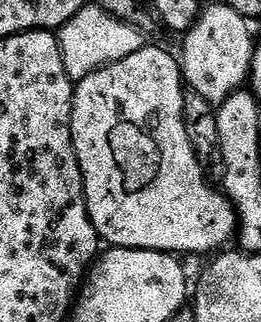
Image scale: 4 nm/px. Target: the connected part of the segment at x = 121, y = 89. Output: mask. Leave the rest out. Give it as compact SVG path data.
M146 46L140 48L131 58L123 58L114 64L108 64L106 68L95 70L87 74L87 78L76 81L73 90L73 113L71 114L71 134L75 154L79 158L79 166L85 183L85 201L91 222L95 226L98 237L106 240L106 245L114 248L142 248L152 252L167 252L170 254L182 254L181 252L209 252L213 254L218 251L230 239L234 239L237 231L237 212L224 191L215 189L209 185L205 177L202 161L195 154L191 142L187 138L187 126L183 122L183 102L185 92L183 91L183 77L181 65L176 55L164 52L161 48Z

